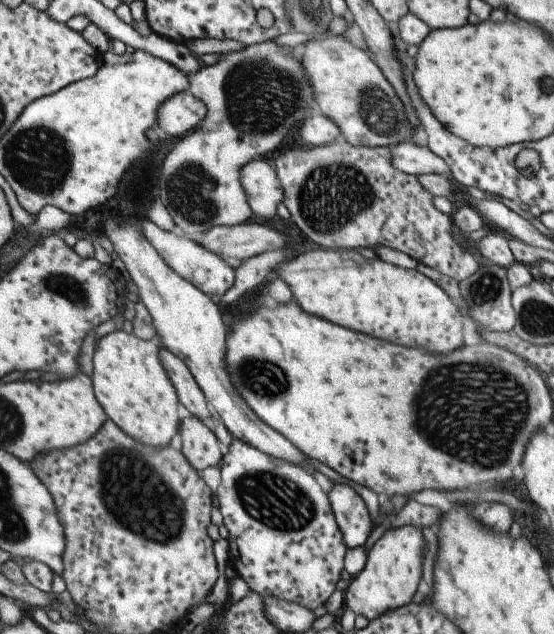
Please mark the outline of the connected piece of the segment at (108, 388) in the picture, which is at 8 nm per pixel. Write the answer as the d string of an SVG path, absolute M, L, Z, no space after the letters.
M113 330L94 342L91 382L94 397L107 419L134 440L151 447L164 447L178 432L178 398L161 366L157 335L141 340L133 333Z

